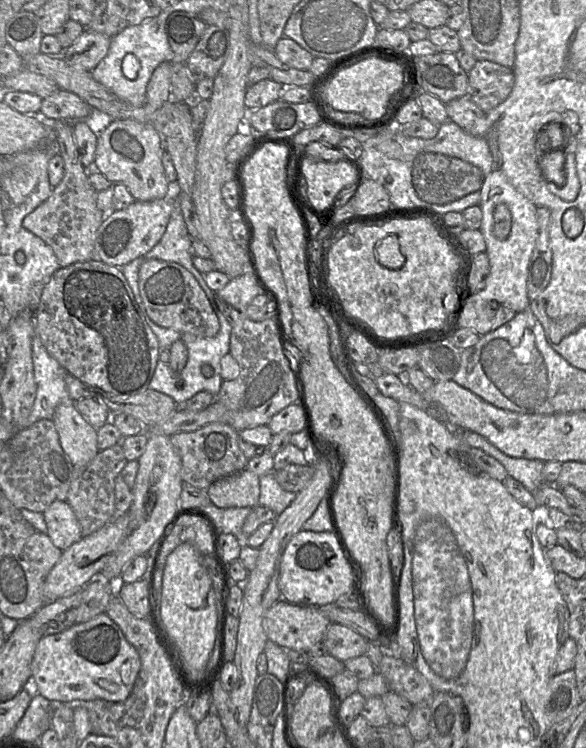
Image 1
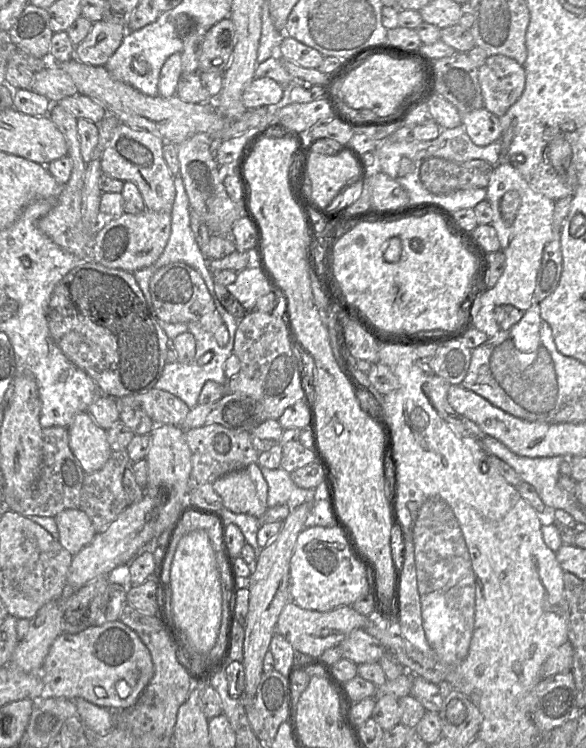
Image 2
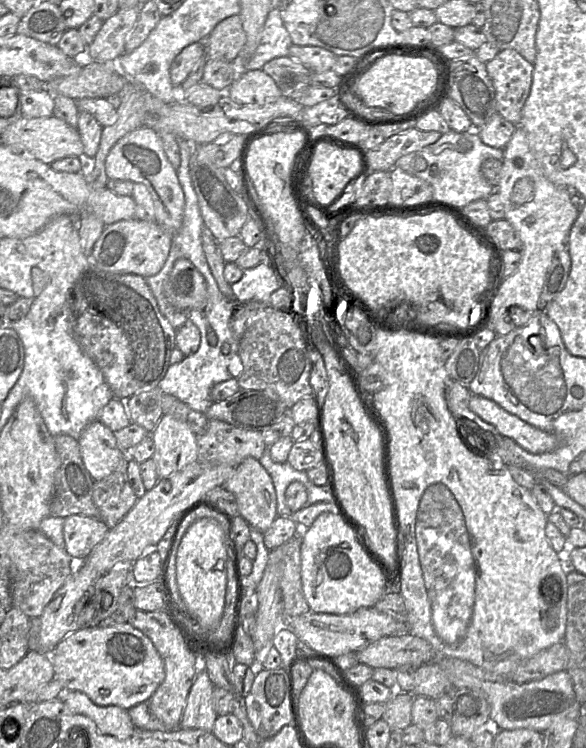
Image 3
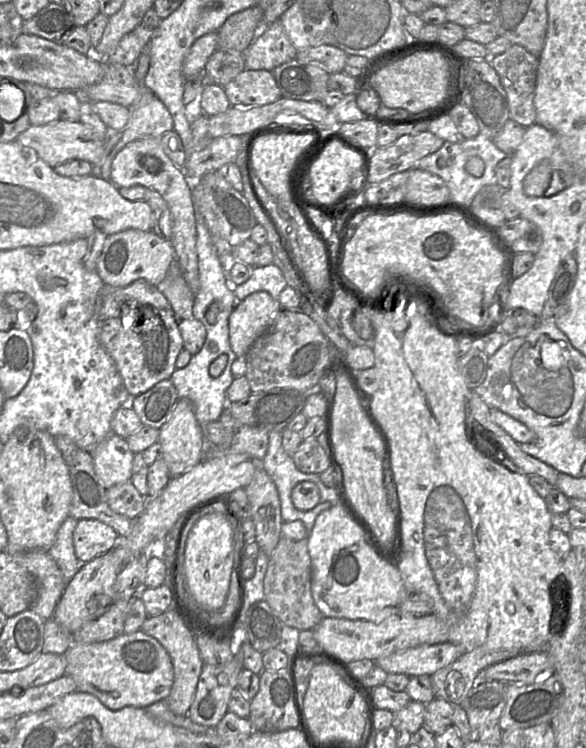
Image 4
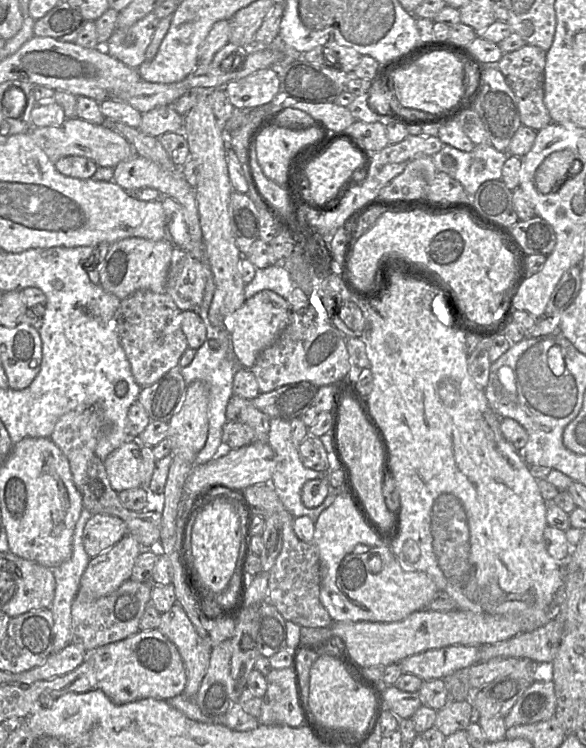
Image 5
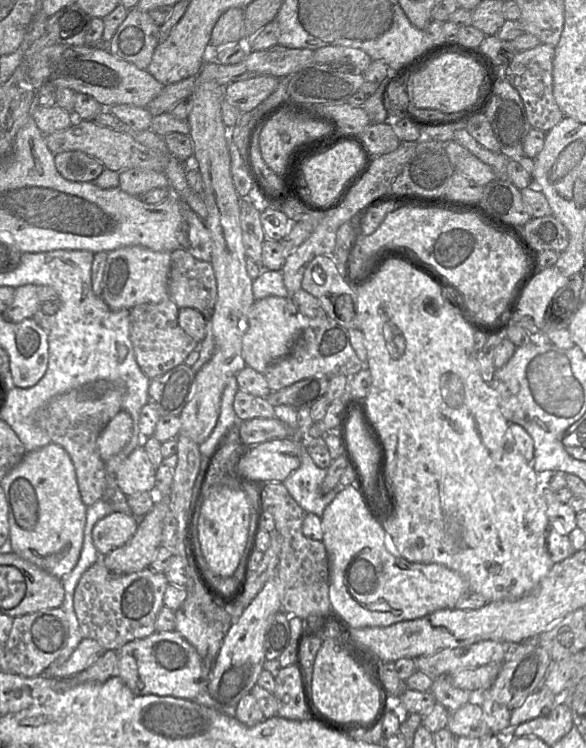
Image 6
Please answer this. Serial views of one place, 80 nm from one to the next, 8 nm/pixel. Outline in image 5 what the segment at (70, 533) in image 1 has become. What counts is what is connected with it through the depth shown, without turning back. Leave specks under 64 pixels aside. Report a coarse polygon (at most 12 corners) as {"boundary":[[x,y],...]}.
{"boundary":[[93,515],[83,529],[91,559],[127,532],[118,517]]}

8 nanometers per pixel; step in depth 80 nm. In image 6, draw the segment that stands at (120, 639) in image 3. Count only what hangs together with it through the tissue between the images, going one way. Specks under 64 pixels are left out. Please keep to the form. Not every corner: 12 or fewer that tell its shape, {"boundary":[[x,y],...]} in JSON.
{"boundary":[[176,631],[128,642],[118,677],[137,695],[193,701],[208,667]]}

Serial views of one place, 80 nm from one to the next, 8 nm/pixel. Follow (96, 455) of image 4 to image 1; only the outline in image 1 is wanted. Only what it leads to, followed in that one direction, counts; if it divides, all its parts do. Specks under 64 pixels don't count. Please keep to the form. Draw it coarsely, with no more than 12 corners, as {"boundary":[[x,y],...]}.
{"boundary":[[73,401],[51,420],[62,450],[75,466],[100,451],[97,429]]}

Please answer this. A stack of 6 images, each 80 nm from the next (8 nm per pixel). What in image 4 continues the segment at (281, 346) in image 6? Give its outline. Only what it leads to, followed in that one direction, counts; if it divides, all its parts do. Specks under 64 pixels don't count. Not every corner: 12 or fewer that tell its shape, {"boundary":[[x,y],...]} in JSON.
{"boundary":[[266,291],[237,300],[230,346],[245,357],[281,310]]}

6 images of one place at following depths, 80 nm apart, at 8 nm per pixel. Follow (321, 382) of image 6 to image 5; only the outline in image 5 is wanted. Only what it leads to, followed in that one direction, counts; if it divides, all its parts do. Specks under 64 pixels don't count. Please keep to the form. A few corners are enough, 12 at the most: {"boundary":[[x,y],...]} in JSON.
{"boundary":[[302,381],[251,401],[269,418],[291,422],[313,406],[318,389]]}

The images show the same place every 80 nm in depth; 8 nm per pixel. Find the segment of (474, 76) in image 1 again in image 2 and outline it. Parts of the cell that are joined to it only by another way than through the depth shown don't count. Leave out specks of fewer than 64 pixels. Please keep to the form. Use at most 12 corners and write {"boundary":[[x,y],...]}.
{"boundary":[[503,55],[478,68],[484,109],[506,114],[522,96],[523,65]]}

